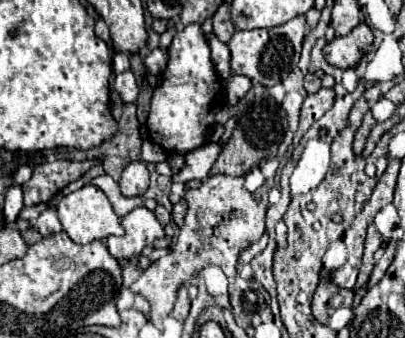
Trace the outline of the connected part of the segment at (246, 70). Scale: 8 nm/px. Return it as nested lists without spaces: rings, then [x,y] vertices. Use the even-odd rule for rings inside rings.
[[[305,17],[291,19],[285,25],[273,27],[271,35],[269,35],[269,29],[235,31],[231,41],[227,43],[231,49],[231,69],[235,75],[247,75],[255,83],[271,87],[271,85],[279,83],[283,79],[283,75],[287,75],[299,61],[303,37],[305,37]],[[289,57],[291,57],[291,69],[289,69]]]

